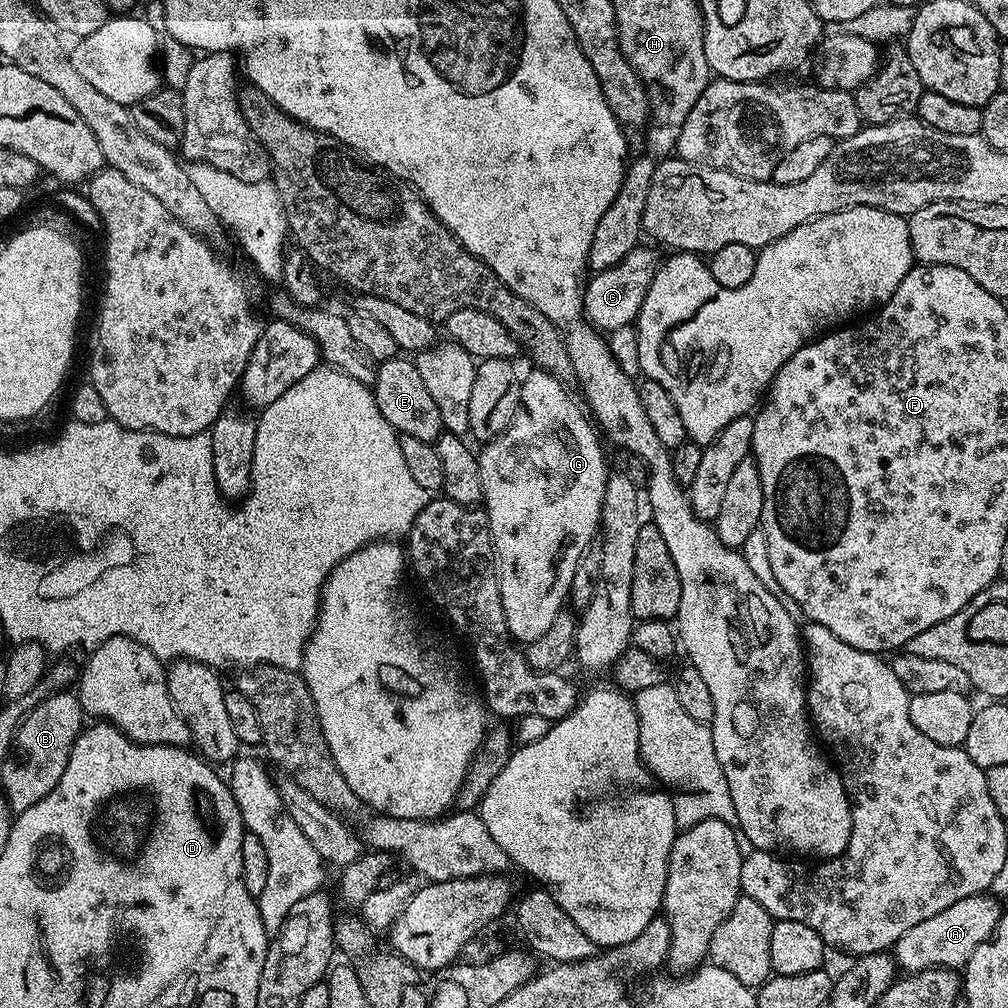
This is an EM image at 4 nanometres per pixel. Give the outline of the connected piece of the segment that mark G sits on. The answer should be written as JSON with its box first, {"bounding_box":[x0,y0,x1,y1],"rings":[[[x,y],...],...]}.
{"bounding_box":[478,370,610,646],"rings":[[[532,370],[528,377],[525,375],[520,382],[520,406],[523,415],[528,415],[528,420],[523,420],[523,418],[513,420],[512,425],[501,436],[487,441],[481,447],[484,449],[479,449],[478,452],[480,473],[482,474],[482,507],[488,513],[488,529],[492,532],[492,544],[496,547],[496,571],[500,573],[500,593],[508,623],[508,635],[524,646],[533,644],[538,638],[542,638],[542,634],[546,634],[546,630],[550,630],[550,622],[554,622],[554,618],[565,607],[566,601],[569,599],[570,582],[574,582],[574,570],[578,566],[578,558],[582,558],[582,550],[586,550],[588,543],[597,539],[604,491],[610,475],[610,469],[604,465],[604,448],[600,445],[599,440],[601,437],[598,435],[593,421],[586,415],[585,409],[583,407],[580,409],[576,405],[575,398],[568,393],[568,387],[569,385],[565,381],[558,379],[551,372]]]}

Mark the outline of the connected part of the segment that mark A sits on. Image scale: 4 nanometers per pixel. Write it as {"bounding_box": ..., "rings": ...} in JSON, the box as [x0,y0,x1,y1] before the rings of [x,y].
{"bounding_box":[895,894,1002,974],"rings":[[[981,894],[962,898],[962,902],[946,906],[946,910],[934,914],[934,918],[926,918],[926,922],[918,922],[918,926],[910,926],[910,930],[906,930],[906,934],[902,934],[902,938],[895,942],[895,963],[908,974],[927,968],[963,969],[974,950],[978,950],[982,942],[991,938],[992,931],[1000,921],[1002,909],[990,897],[991,895]]]}

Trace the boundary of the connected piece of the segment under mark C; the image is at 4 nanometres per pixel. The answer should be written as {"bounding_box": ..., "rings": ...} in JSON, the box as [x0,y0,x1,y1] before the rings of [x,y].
{"bounding_box":[582,246,658,334],"rings":[[[638,246],[634,250],[630,250],[630,254],[626,254],[626,258],[620,264],[607,268],[602,272],[597,272],[591,278],[592,281],[587,281],[586,287],[582,292],[582,312],[586,317],[587,323],[593,329],[599,330],[604,334],[611,334],[614,330],[619,328],[629,327],[640,314],[640,307],[646,298],[646,294],[650,292],[650,282],[656,276],[656,269],[658,267],[658,259],[645,246]]]}

